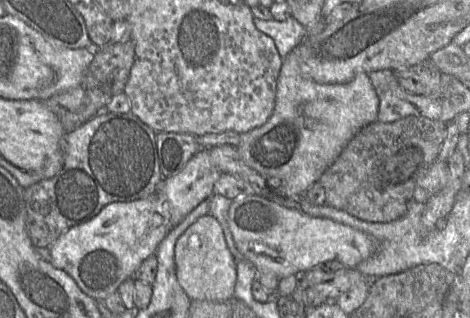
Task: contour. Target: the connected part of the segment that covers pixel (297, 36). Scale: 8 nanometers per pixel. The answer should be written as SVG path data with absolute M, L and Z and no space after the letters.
M292 16L284 21L254 19L254 23L259 31L274 40L282 59L307 37L306 29Z

